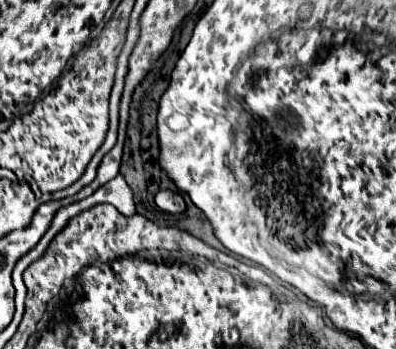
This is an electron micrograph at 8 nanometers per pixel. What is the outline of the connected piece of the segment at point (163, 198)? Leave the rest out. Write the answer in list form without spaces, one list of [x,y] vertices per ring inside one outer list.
[[[159,190],[155,194],[155,204],[168,214],[180,214],[185,210],[185,202],[179,194],[171,192],[171,190]]]

